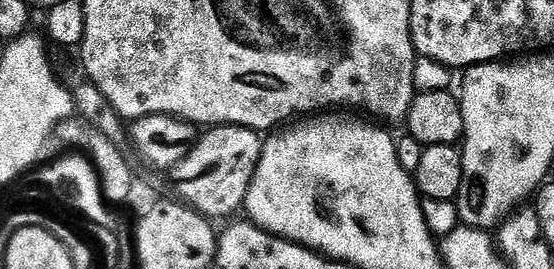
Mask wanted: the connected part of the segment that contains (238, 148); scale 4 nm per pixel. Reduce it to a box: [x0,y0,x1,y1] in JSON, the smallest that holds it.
[169,126,263,220]

